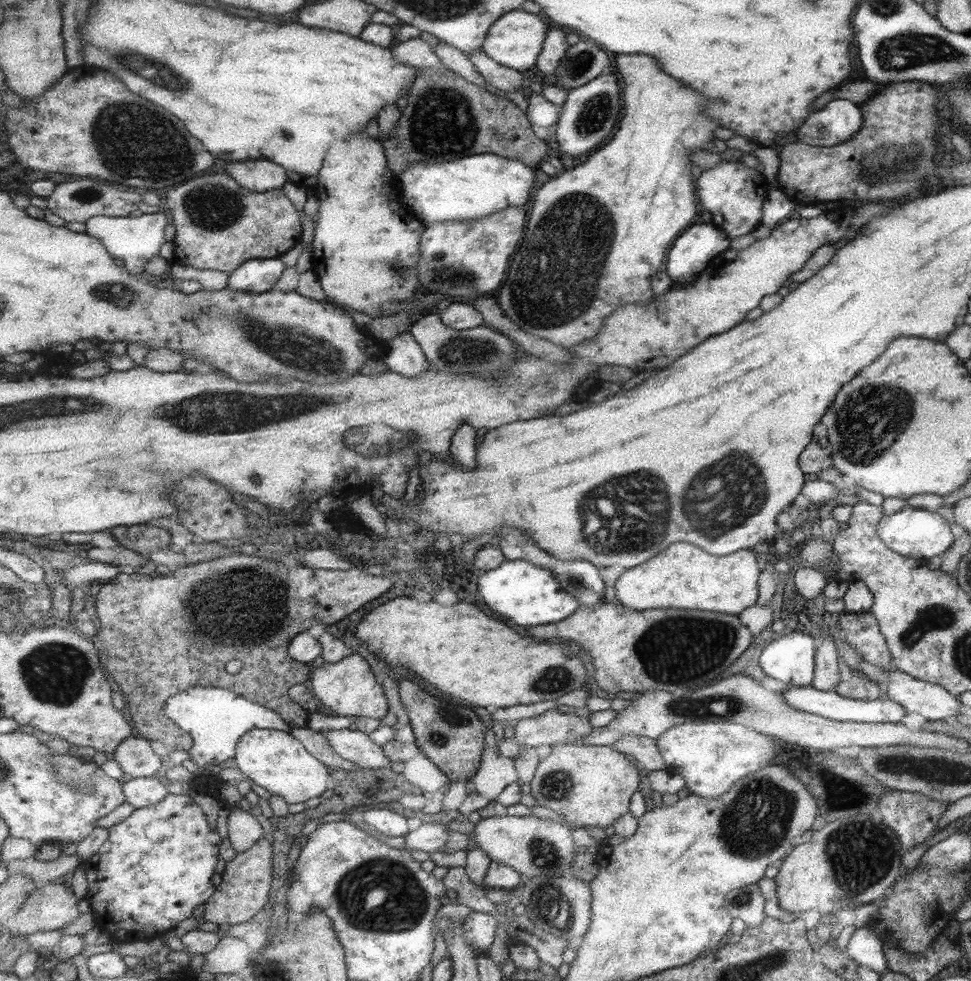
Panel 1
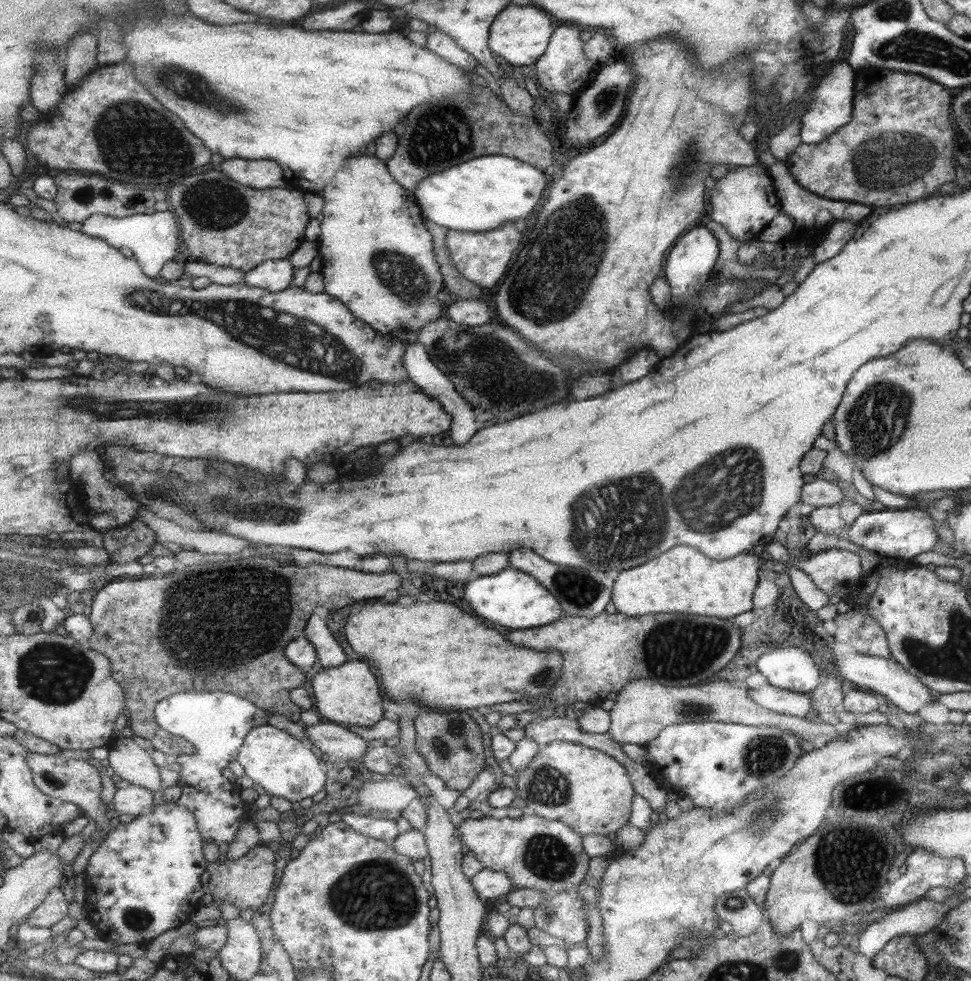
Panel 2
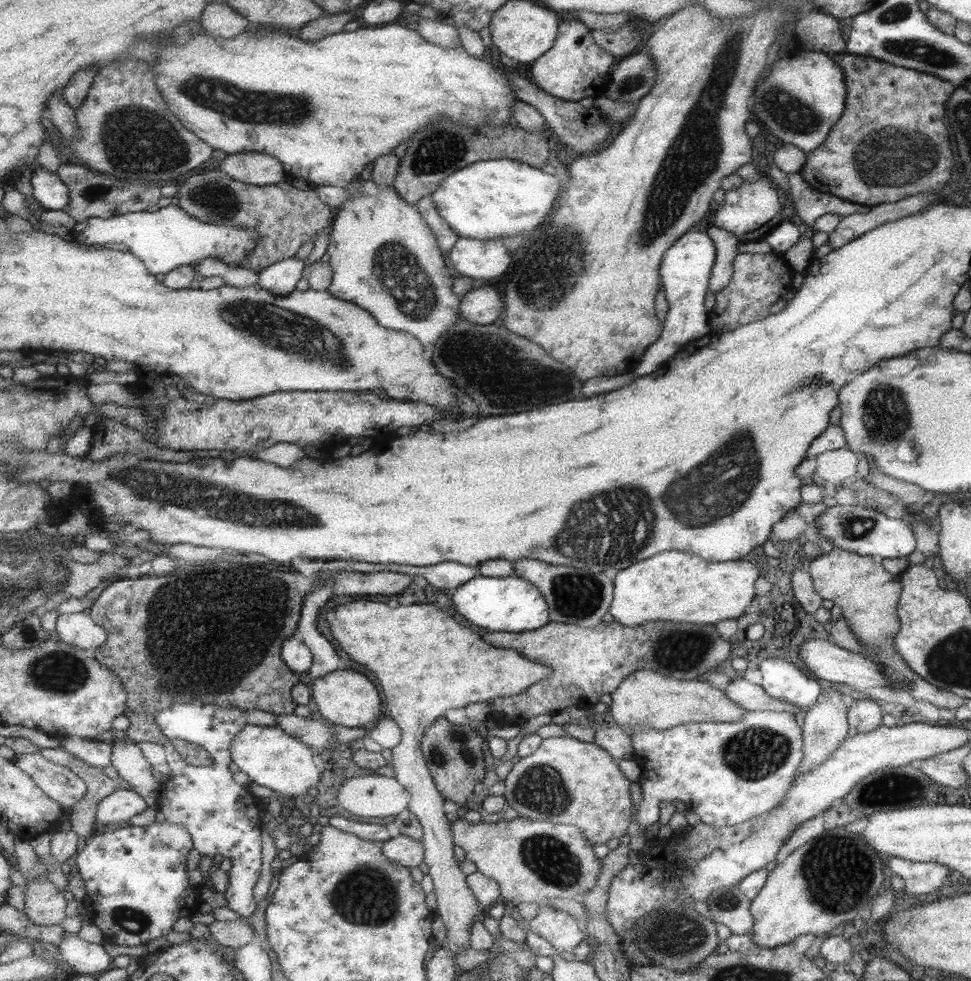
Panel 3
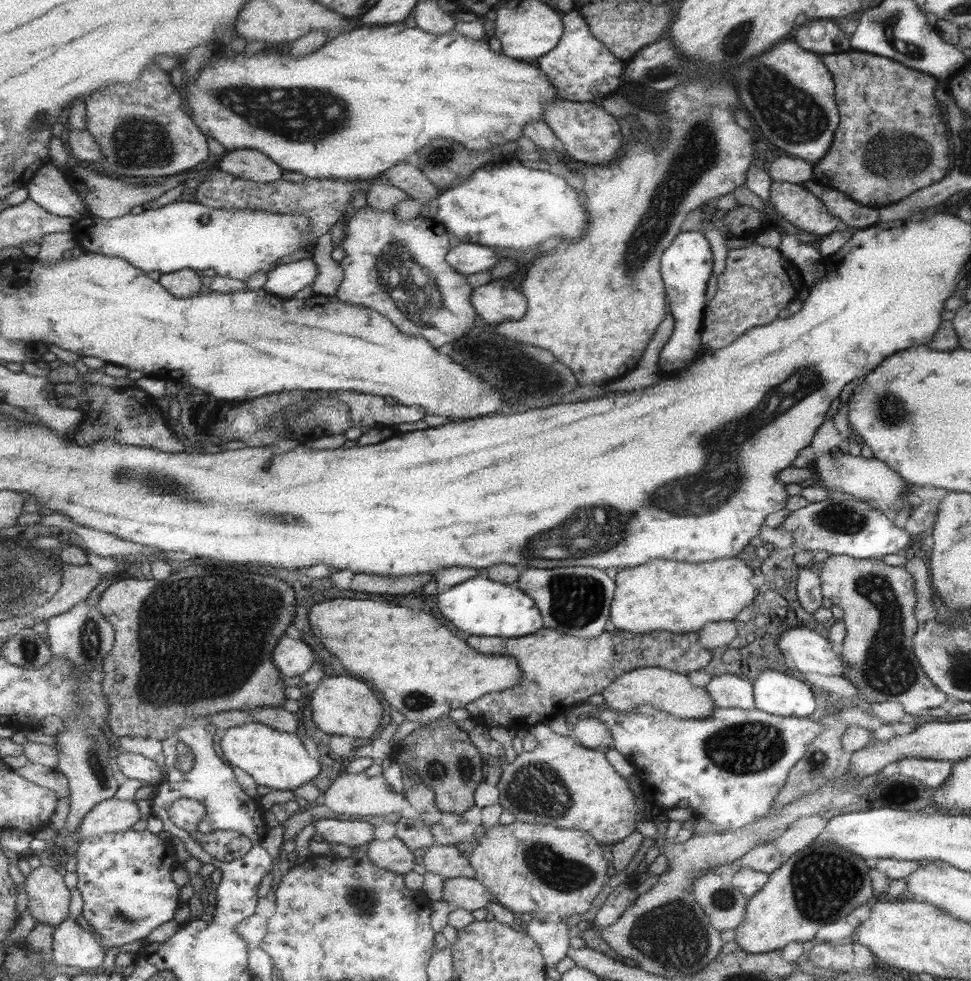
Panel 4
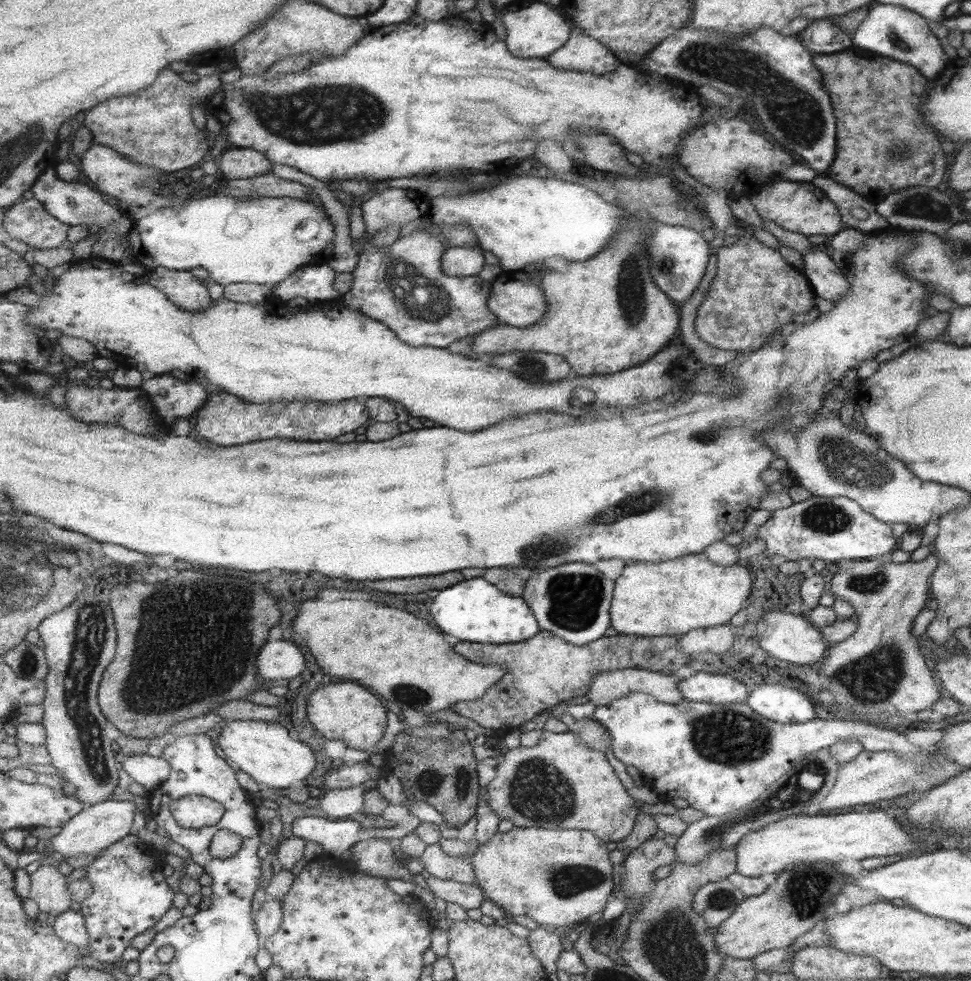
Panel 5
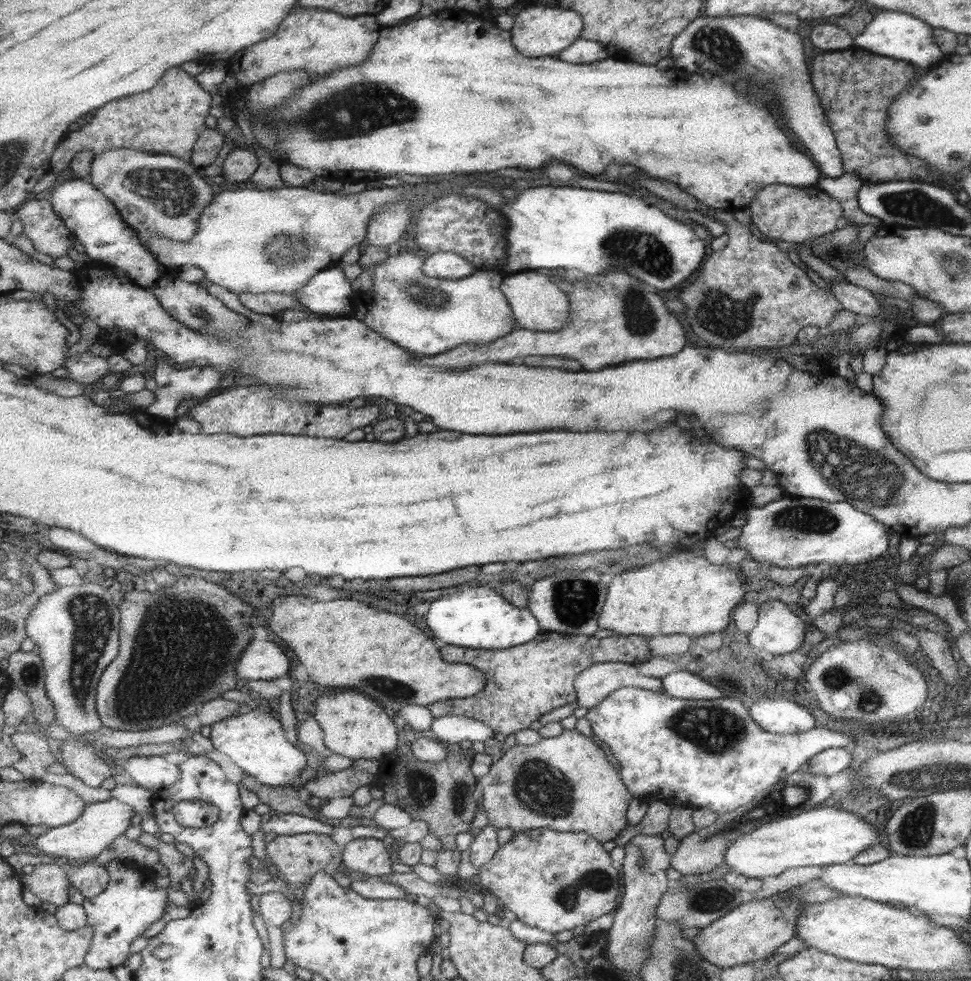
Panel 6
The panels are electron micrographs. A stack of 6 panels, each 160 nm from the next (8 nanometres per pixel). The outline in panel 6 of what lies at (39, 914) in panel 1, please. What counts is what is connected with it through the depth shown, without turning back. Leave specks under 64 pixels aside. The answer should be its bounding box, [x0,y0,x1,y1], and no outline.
[20,864,72,907]

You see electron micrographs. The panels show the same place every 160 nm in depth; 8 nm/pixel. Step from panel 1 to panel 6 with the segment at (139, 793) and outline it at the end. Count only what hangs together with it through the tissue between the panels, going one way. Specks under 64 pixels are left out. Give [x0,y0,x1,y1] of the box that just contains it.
[34,798,137,863]

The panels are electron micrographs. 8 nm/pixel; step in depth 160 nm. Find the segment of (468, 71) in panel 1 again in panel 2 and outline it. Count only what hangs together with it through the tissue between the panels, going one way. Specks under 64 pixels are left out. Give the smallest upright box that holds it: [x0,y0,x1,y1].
[426,30,480,72]

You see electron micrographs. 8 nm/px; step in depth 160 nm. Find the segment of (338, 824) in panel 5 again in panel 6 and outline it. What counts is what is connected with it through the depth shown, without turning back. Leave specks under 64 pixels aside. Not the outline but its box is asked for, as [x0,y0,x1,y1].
[261,814,333,836]

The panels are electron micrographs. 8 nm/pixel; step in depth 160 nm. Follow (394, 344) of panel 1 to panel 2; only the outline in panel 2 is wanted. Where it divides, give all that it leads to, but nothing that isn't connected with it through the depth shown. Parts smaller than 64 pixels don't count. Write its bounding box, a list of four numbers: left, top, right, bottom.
[404,343,479,444]

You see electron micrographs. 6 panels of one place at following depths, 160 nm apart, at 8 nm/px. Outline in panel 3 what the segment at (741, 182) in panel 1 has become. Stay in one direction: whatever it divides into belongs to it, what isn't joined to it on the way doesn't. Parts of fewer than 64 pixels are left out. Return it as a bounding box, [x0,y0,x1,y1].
[713,174,780,243]

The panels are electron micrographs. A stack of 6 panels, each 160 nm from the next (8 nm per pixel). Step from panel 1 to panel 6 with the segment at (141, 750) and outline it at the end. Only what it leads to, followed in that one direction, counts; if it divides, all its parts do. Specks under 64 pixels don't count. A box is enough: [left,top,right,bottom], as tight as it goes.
[125,756,182,793]

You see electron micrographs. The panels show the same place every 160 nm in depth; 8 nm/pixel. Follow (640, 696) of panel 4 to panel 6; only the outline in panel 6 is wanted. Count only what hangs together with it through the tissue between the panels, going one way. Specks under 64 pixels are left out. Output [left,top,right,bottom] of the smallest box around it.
[575,662,663,708]

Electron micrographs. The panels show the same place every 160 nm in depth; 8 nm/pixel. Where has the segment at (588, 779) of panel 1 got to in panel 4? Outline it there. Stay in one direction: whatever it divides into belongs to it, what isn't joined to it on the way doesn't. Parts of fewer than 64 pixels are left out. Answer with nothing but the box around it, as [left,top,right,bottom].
[497,722,635,847]

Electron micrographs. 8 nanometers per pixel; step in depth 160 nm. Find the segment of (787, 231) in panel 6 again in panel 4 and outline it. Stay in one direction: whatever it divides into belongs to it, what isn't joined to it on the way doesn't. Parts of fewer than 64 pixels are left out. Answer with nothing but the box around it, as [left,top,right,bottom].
[769,181,840,235]

